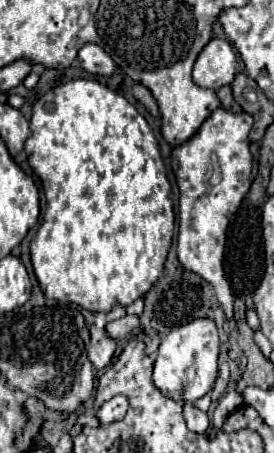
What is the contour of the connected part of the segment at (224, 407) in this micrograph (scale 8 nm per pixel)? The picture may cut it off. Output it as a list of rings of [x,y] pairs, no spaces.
[[[237,390],[227,392],[227,394],[219,400],[219,404],[217,404],[215,412],[213,412],[209,436],[213,436],[213,434],[223,426],[223,420],[227,420],[227,416],[229,416],[231,412],[235,412],[235,408],[239,408],[239,406],[243,406],[243,396],[241,396],[241,392],[237,392]]]

